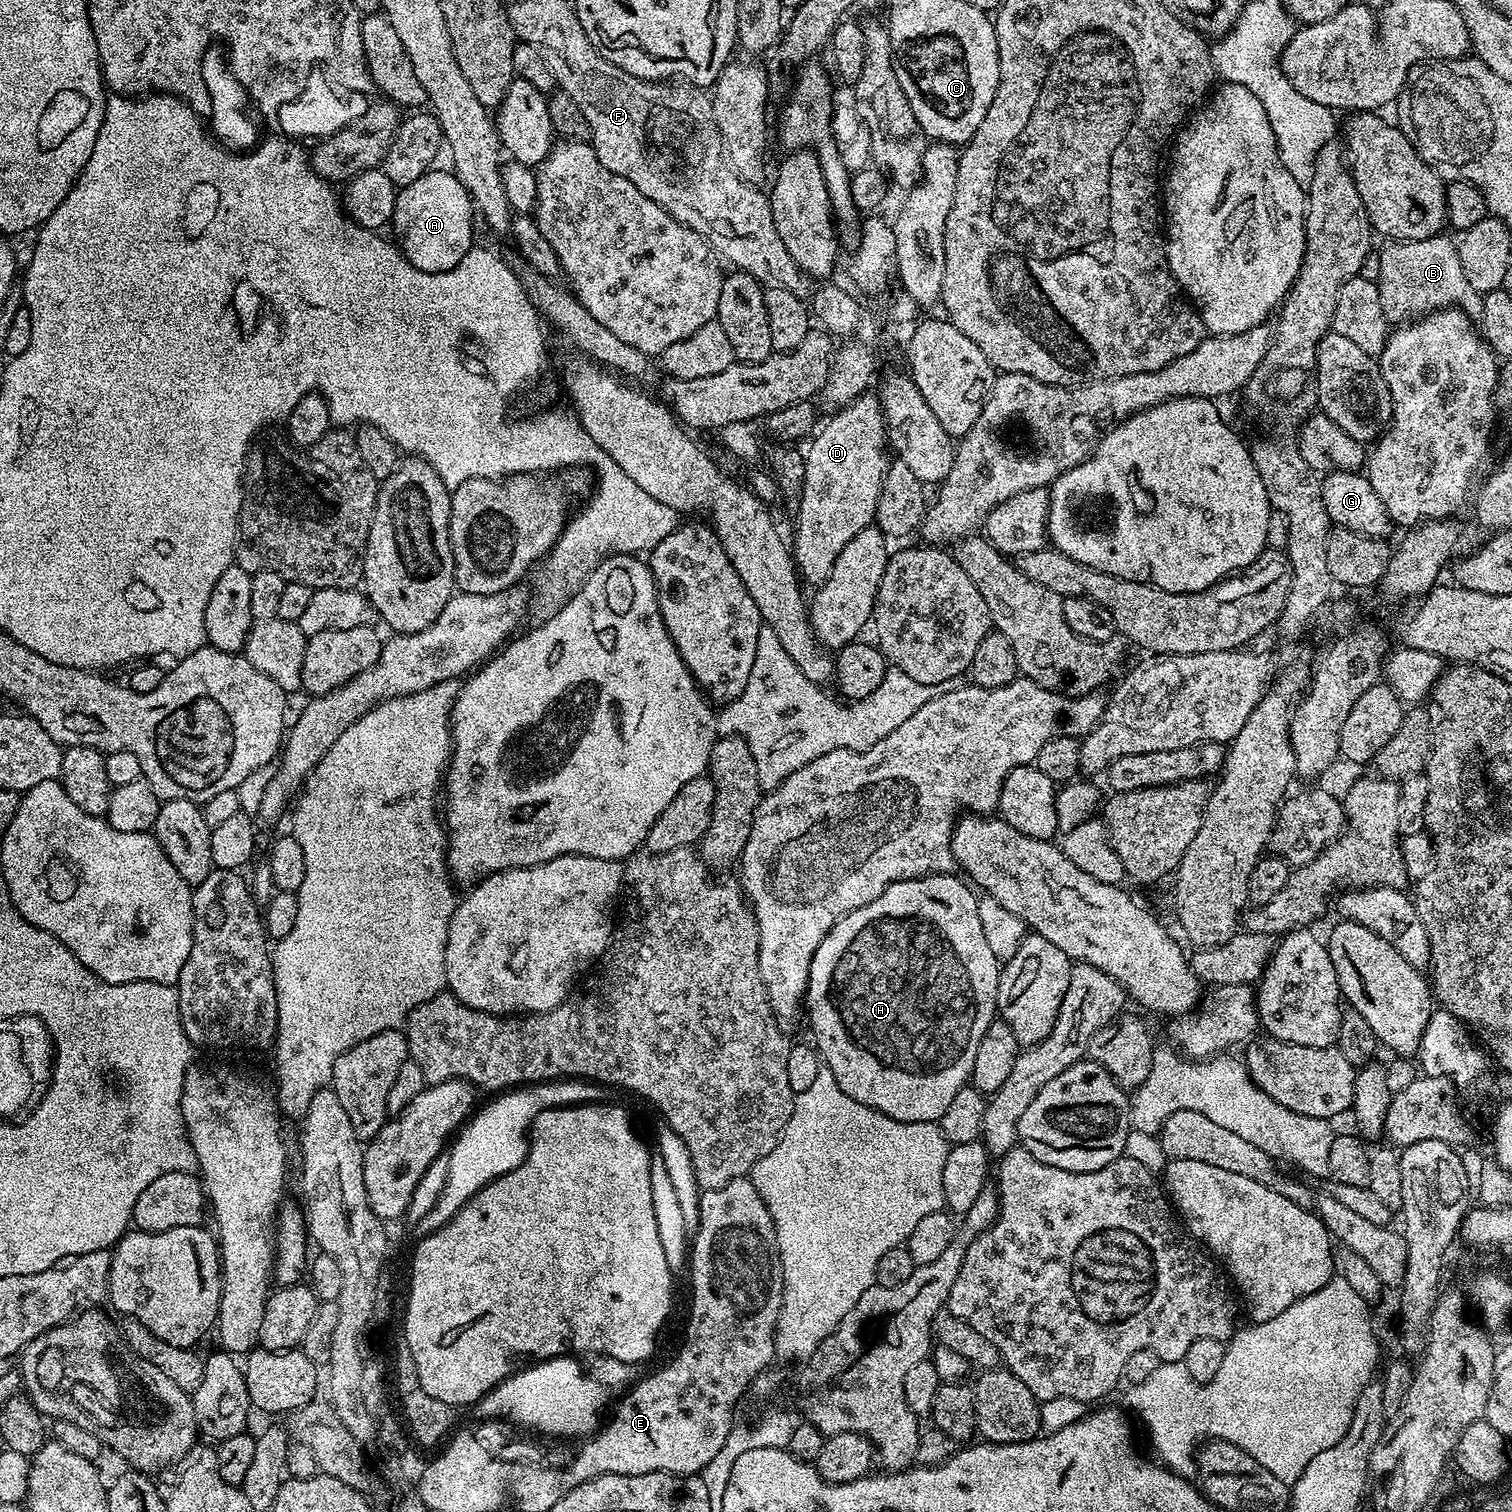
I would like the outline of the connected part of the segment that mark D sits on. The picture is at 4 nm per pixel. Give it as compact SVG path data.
M879 395L860 396L829 416L832 417L825 422L824 429L822 424L811 437L812 445L804 452L806 478L800 507L794 512L796 533L792 540L790 538L796 571L812 586L819 586L830 570L834 570L834 562L838 554L842 554L846 542L875 521L878 498L890 463L888 430L884 426Z

